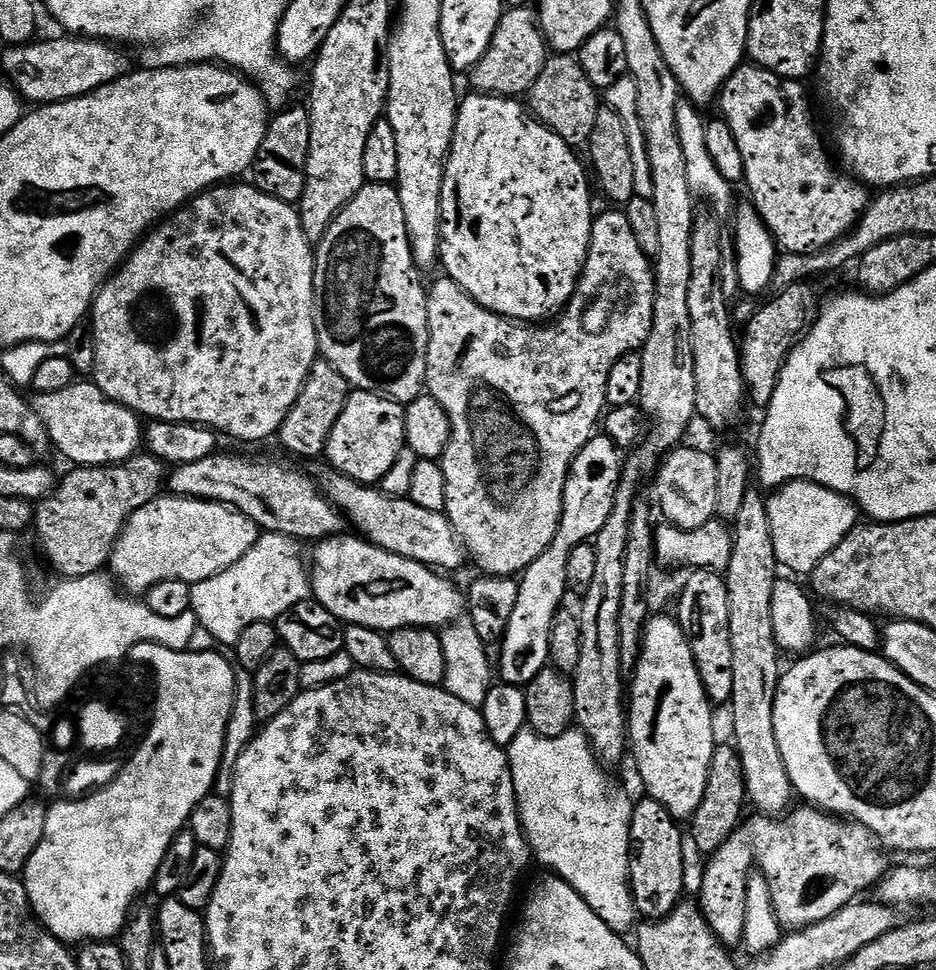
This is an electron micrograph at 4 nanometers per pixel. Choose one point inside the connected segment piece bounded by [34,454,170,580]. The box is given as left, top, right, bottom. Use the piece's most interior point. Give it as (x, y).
(79, 523)

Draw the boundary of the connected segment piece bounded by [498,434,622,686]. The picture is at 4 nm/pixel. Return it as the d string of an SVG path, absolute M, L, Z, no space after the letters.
M606 434L593 436L574 458L566 478L564 513L558 534L543 555L524 569L510 626L506 626L506 634L498 645L498 676L503 683L526 686L541 670L549 667L550 626L566 597L566 562L570 558L570 550L579 544L595 541L606 524L606 518L610 518L612 513L621 475L622 449Z

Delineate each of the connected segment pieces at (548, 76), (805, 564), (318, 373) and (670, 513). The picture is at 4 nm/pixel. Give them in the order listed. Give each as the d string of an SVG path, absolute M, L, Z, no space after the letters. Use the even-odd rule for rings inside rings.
M572 54L549 55L542 74L538 74L534 86L530 86L526 93L528 111L551 132L558 134L558 138L573 146L587 145L590 134L594 134L594 122L601 106L601 93L586 76L579 59Z
M792 480L788 484L783 484L767 497L767 501L770 514L770 538L774 538L777 565L781 569L789 568L792 572L811 574L818 566L818 562L822 562L826 554L836 549L846 538L846 534L856 529L858 523L858 509L853 501L812 480Z
M323 358L317 359L316 365L310 370L308 381L300 392L298 402L290 410L290 414L282 422L278 433L278 441L288 452L296 456L325 455L328 439L334 430L334 422L342 418L342 410L348 401L350 386L334 366Z
M677 447L675 450L663 457L662 463L655 473L656 492L654 491L654 500L658 505L658 512L661 517L664 516L669 525L673 528L682 530L698 530L698 526L706 526L706 522L717 519L716 507L718 506L718 466L716 457L710 451L703 452L700 448Z

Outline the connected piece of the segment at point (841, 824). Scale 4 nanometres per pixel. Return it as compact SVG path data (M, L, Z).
M811 806L793 807L787 814L777 818L752 814L741 823L739 828L722 842L716 852L711 853L708 869L700 880L700 897L698 903L706 922L720 937L725 946L739 945L744 935L744 919L746 918L746 886L754 866L766 878L770 886L770 898L774 904L774 914L778 918L781 929L795 930L808 928L811 924L822 922L847 904L857 899L859 892L873 889L882 877L890 871L890 863L884 855L885 849L874 839L867 828L849 822L839 816L833 816L819 808Z

